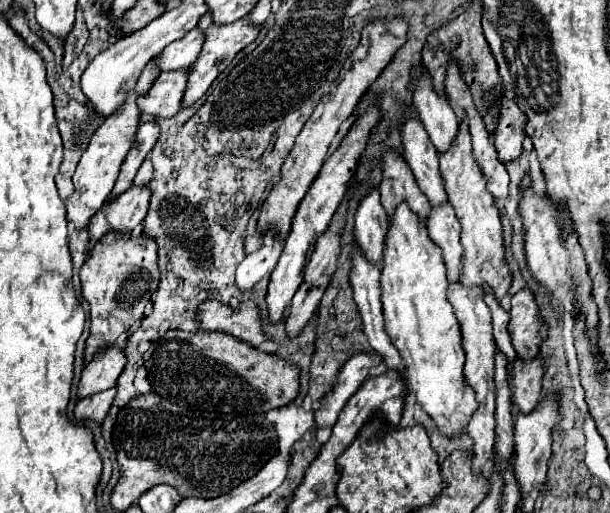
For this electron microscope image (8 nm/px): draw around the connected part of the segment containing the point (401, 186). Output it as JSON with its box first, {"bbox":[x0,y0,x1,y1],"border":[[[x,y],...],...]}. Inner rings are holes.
{"bbox":[379,150,431,222],"border":[[[387,150],[383,154],[383,182],[379,192],[387,216],[391,216],[391,212],[395,212],[401,202],[407,202],[423,222],[427,220],[427,212],[431,212],[431,204],[415,184],[407,162],[393,150]]]}

